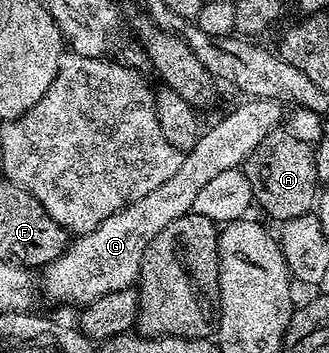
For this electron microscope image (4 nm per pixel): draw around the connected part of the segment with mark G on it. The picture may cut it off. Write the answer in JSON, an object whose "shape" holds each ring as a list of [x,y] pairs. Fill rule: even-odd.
{"shape":[[[267,98],[244,100],[241,106],[234,107],[221,122],[214,123],[208,131],[205,129],[199,135],[193,150],[184,154],[178,172],[170,176],[166,184],[150,192],[150,196],[131,202],[114,216],[102,220],[102,224],[98,224],[94,232],[81,234],[69,241],[62,256],[43,267],[43,293],[48,293],[56,302],[83,308],[102,296],[119,294],[129,289],[140,277],[142,256],[150,240],[154,240],[154,236],[158,236],[158,232],[162,232],[166,224],[189,213],[194,204],[194,196],[209,180],[214,180],[214,176],[243,167],[254,148],[258,148],[261,140],[277,129],[281,122],[281,103],[269,102]]]}

